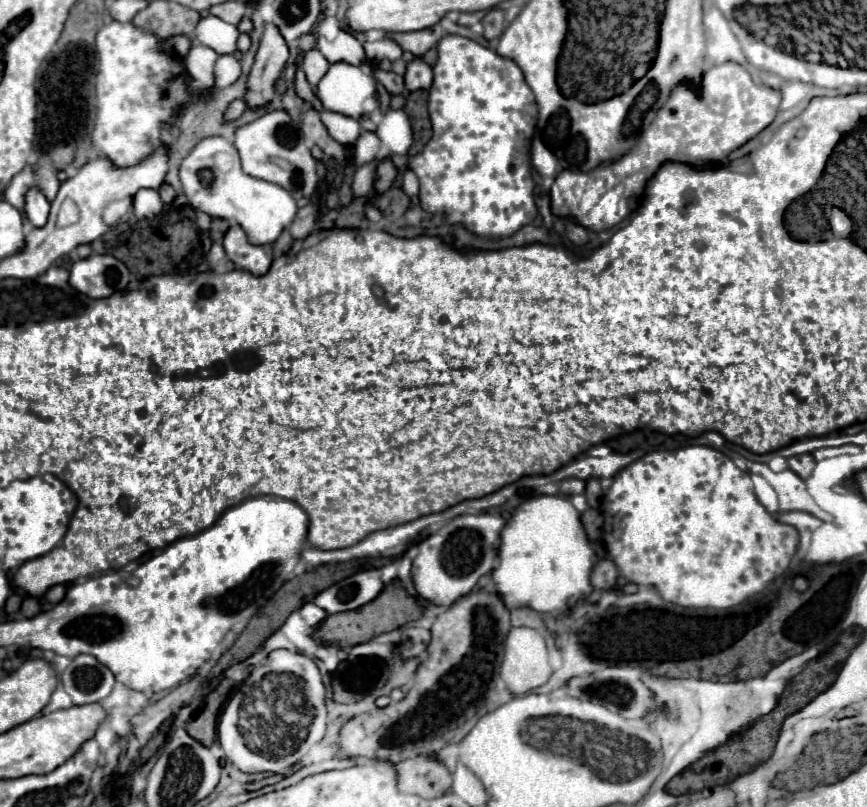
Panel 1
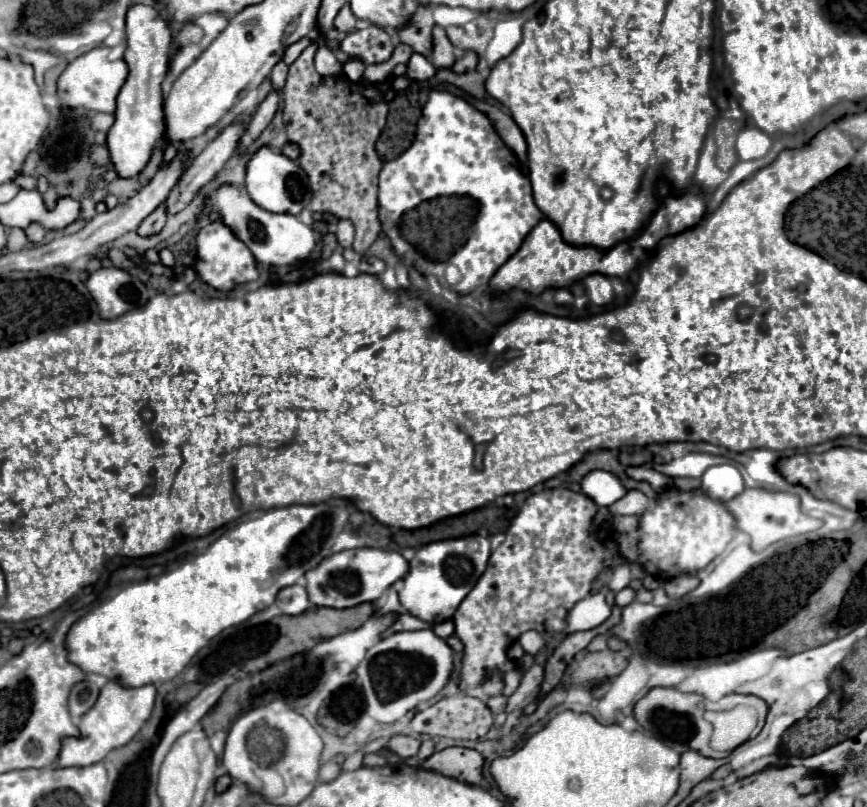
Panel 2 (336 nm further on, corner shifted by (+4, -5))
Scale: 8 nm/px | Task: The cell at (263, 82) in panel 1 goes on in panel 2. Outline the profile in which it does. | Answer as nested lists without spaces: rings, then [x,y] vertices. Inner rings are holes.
[[[232,122],[224,130],[220,130],[214,140],[190,162],[190,166],[166,198],[168,214],[178,214],[180,210],[184,210],[200,192],[200,188],[204,188],[226,166],[226,162],[236,152],[242,132],[244,126],[240,122]]]

